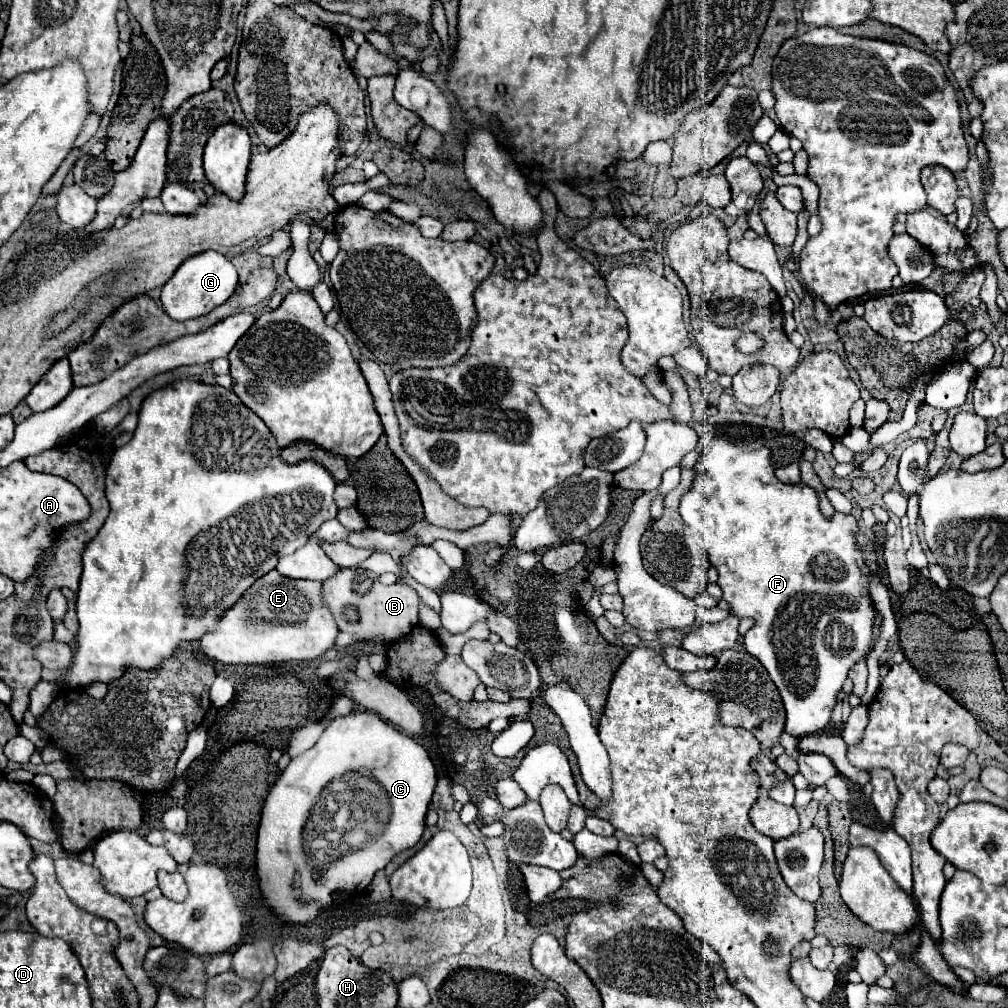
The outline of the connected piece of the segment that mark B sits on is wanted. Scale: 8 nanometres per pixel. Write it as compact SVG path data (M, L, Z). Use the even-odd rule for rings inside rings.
M343 568L343 572L337 572L337 576L323 582L323 596L329 604L339 630L355 634L359 640L395 640L397 632L407 634L417 626L419 618L419 606L423 604L421 596L415 588L395 582L391 586L385 586L379 582L377 574L367 572L363 568ZM365 582L371 586L365 592Z

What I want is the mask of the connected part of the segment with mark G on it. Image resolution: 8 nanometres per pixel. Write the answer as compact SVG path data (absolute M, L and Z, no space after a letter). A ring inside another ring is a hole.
M207 250L201 254L189 256L177 268L177 272L165 282L165 286L161 288L161 304L163 304L163 310L177 322L199 318L209 314L219 304L223 304L235 292L237 282L239 282L237 270L231 264L231 260L227 260L223 254L215 250Z

